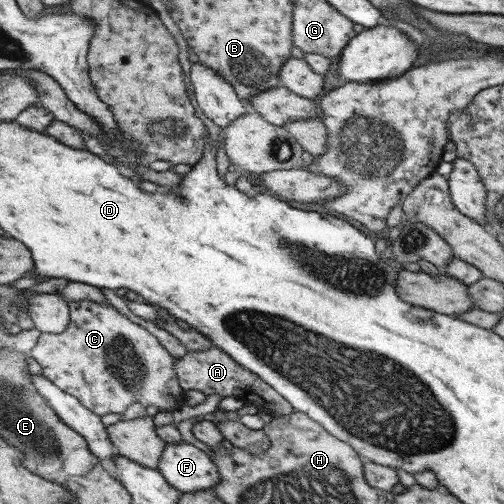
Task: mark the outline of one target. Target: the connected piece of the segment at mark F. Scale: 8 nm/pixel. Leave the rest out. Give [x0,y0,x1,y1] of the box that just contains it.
[158,442,221,493]

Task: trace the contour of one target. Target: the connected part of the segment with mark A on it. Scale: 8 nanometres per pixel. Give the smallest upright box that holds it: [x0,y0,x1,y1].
[175,347,296,416]

